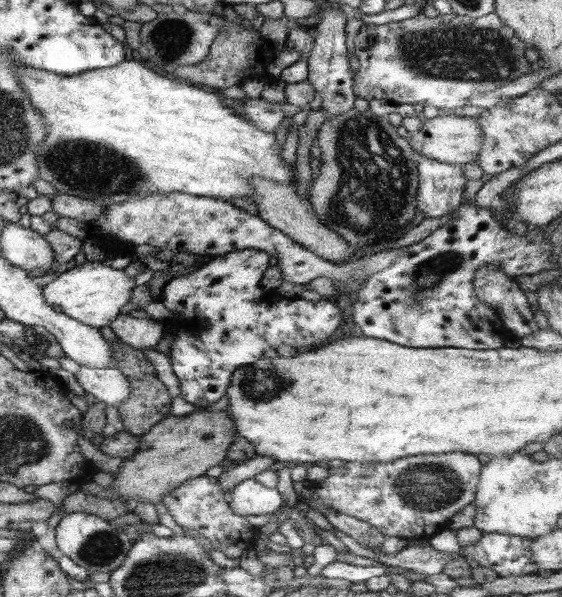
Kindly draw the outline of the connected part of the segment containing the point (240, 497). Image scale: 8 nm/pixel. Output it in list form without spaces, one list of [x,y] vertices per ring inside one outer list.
[[[258,477],[245,479],[239,482],[238,485],[233,487],[231,493],[224,493],[227,498],[228,506],[231,508],[231,512],[245,517],[249,514],[272,514],[280,509],[283,497],[277,491],[277,489],[271,489],[265,485],[263,481],[260,481]]]

